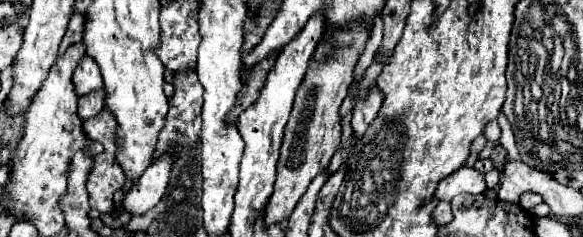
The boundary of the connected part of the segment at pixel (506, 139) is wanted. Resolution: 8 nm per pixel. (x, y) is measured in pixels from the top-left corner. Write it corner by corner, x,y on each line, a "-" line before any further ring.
503,112
497,116
497,120
499,120
499,126
501,126
501,140
499,140
501,146
507,150
507,154
509,154
511,160
519,158
517,146
515,146
515,140
513,140
513,132
511,132
511,126
509,126
509,120
505,118

